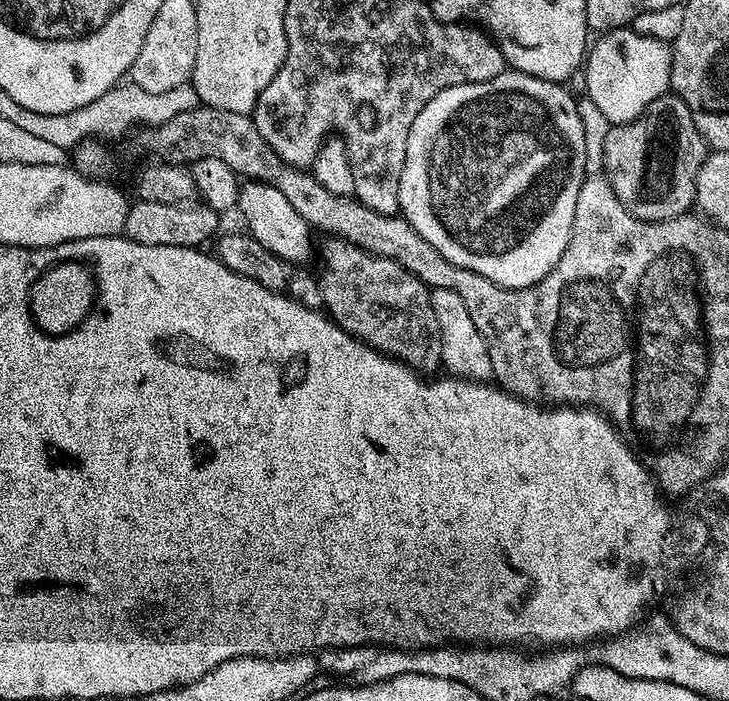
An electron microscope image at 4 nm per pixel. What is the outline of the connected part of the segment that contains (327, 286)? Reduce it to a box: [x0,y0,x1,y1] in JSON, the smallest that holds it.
[318,236,442,374]

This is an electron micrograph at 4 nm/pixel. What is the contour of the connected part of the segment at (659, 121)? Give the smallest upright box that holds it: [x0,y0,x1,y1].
[604,94,710,220]

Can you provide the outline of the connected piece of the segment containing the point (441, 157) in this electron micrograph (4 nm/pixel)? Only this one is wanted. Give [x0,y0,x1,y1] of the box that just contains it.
[400,70,588,288]

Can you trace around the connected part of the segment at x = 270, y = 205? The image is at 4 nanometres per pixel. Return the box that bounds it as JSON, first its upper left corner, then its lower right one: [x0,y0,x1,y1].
[236,179,314,266]

